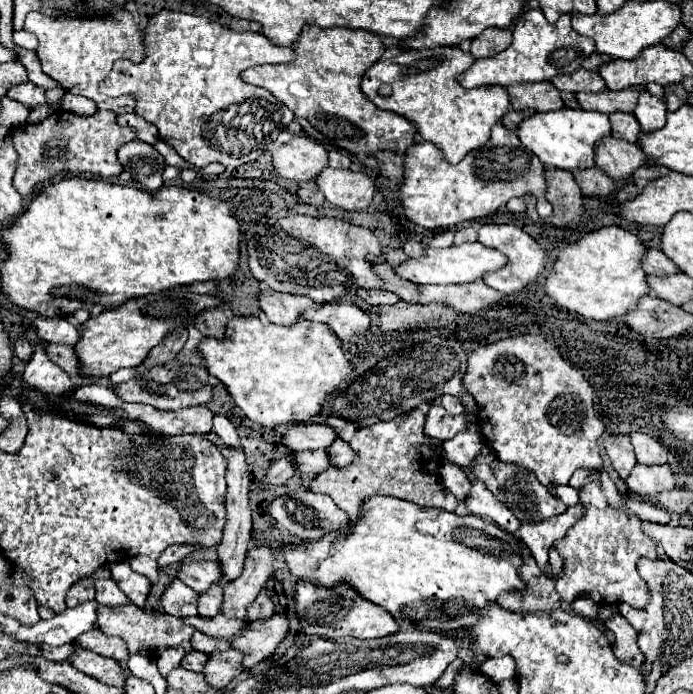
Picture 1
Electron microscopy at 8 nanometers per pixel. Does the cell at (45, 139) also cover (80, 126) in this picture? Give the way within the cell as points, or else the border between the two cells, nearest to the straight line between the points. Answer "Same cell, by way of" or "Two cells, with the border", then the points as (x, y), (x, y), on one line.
Same cell, by way of (62, 136)

